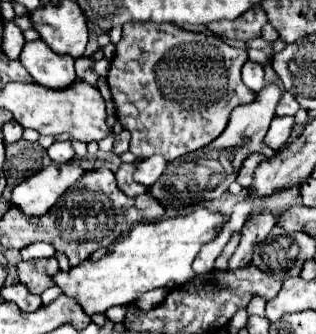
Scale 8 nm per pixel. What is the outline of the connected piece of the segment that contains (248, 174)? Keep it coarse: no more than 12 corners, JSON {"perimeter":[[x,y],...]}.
{"perimeter":[[251,154],[243,162],[237,182],[243,188],[255,180],[255,170],[269,160],[265,154]]}

